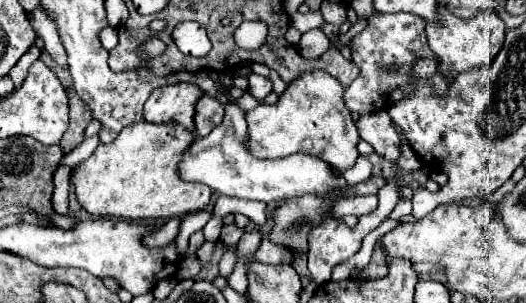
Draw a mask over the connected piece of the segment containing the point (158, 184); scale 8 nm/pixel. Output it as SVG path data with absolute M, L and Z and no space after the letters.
M135 123L127 125L119 137L107 145L99 145L95 153L75 167L73 173L73 187L81 207L91 215L113 215L123 219L171 219L171 217L185 217L189 213L203 211L211 199L213 189L203 183L189 183L179 177L179 163L197 135L183 125L175 123Z

